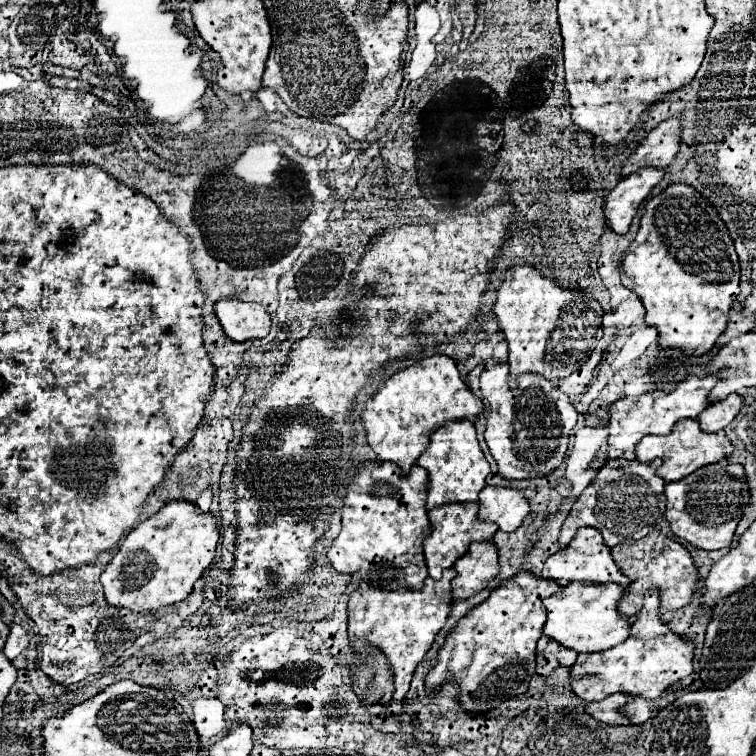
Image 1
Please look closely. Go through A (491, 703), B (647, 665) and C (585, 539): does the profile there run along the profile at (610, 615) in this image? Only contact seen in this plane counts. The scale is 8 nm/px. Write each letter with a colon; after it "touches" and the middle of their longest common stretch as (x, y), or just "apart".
A: touches (545, 607)
B: touches (612, 646)
C: touches (594, 582)

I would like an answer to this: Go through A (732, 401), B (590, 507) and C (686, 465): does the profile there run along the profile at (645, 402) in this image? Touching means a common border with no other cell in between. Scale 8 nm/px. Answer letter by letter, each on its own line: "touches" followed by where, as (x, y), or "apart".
A: touches (704, 410)
B: touches (622, 458)
C: touches (661, 435)

